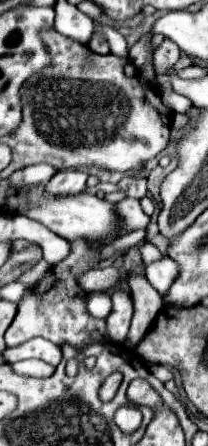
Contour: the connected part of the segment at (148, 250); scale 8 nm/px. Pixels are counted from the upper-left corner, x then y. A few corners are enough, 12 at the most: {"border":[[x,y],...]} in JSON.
{"border":[[148,239],[142,241],[142,261],[154,263],[162,256],[156,245]]}

